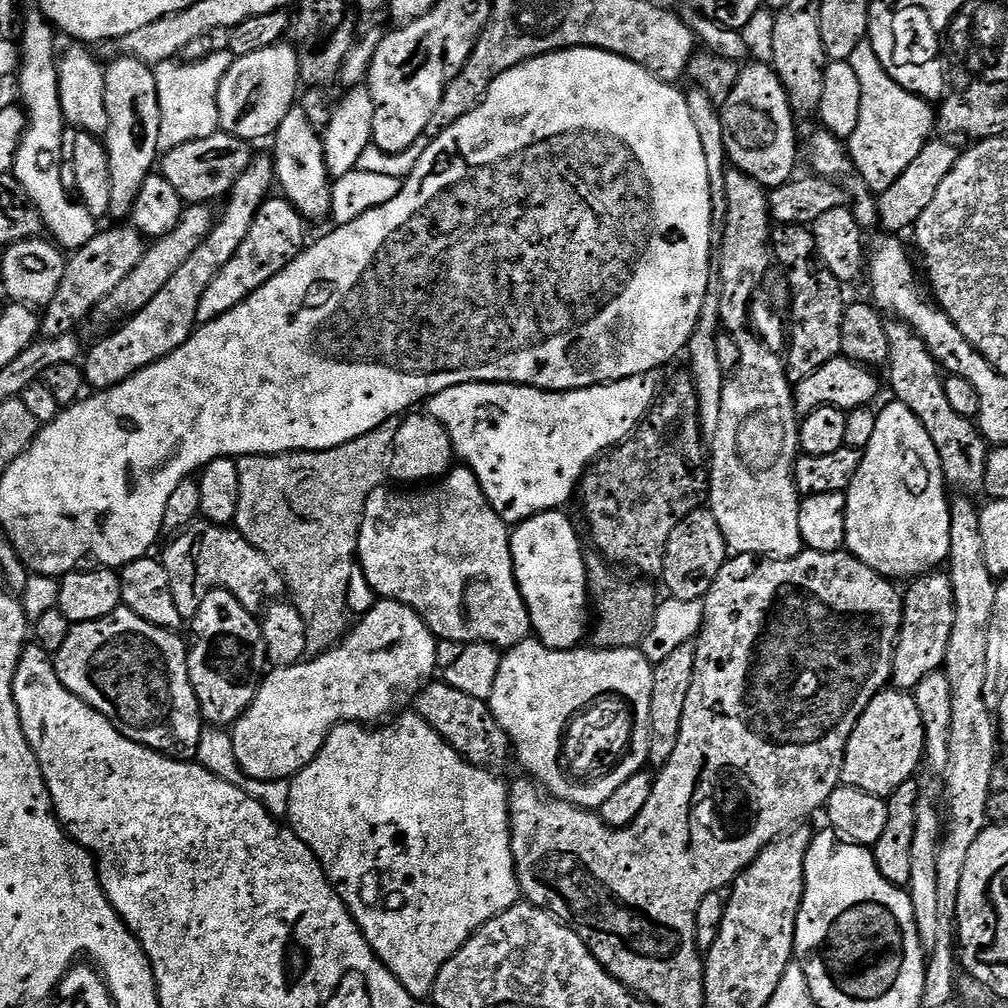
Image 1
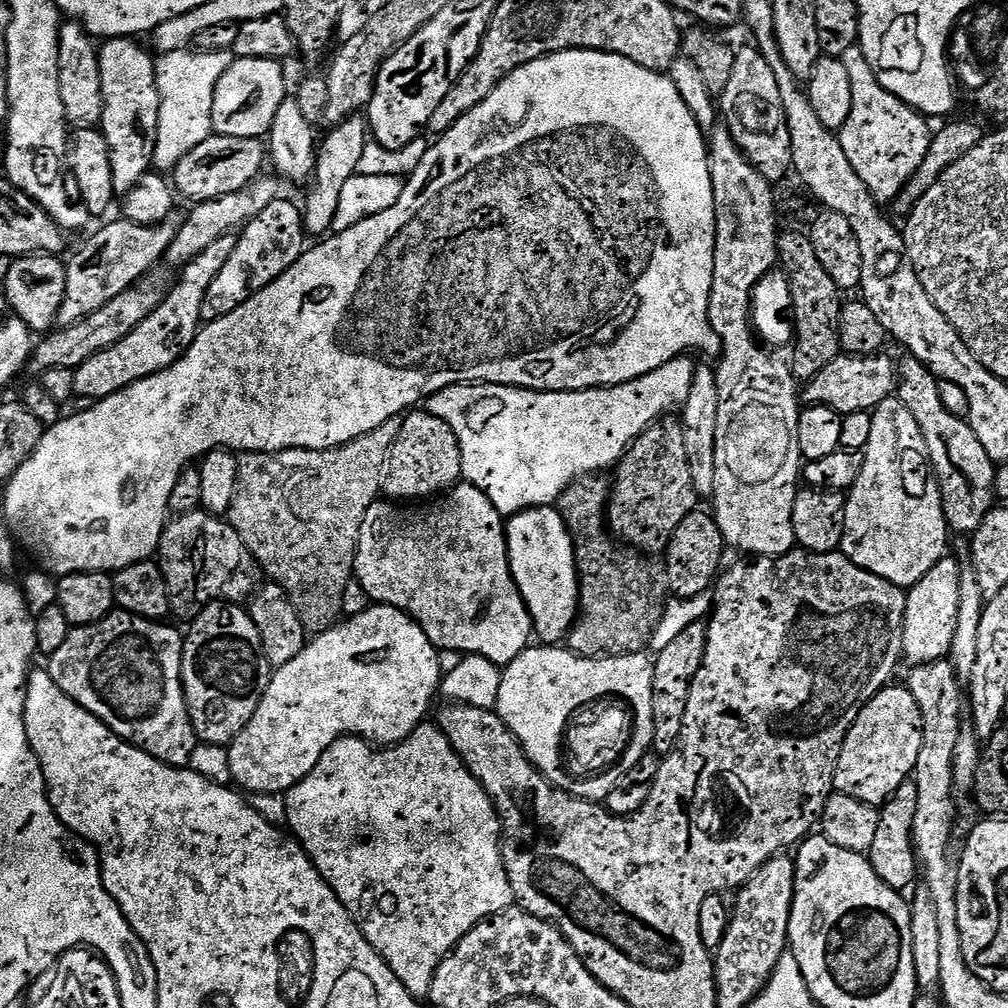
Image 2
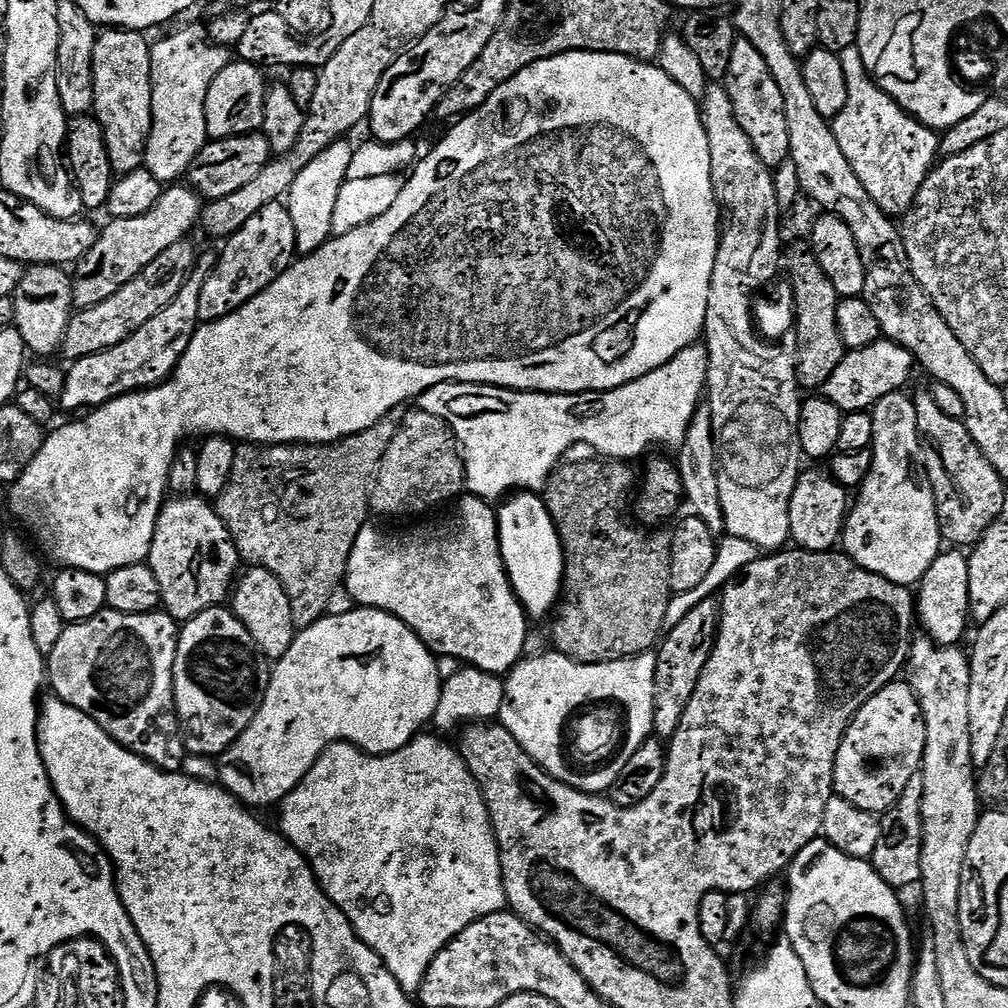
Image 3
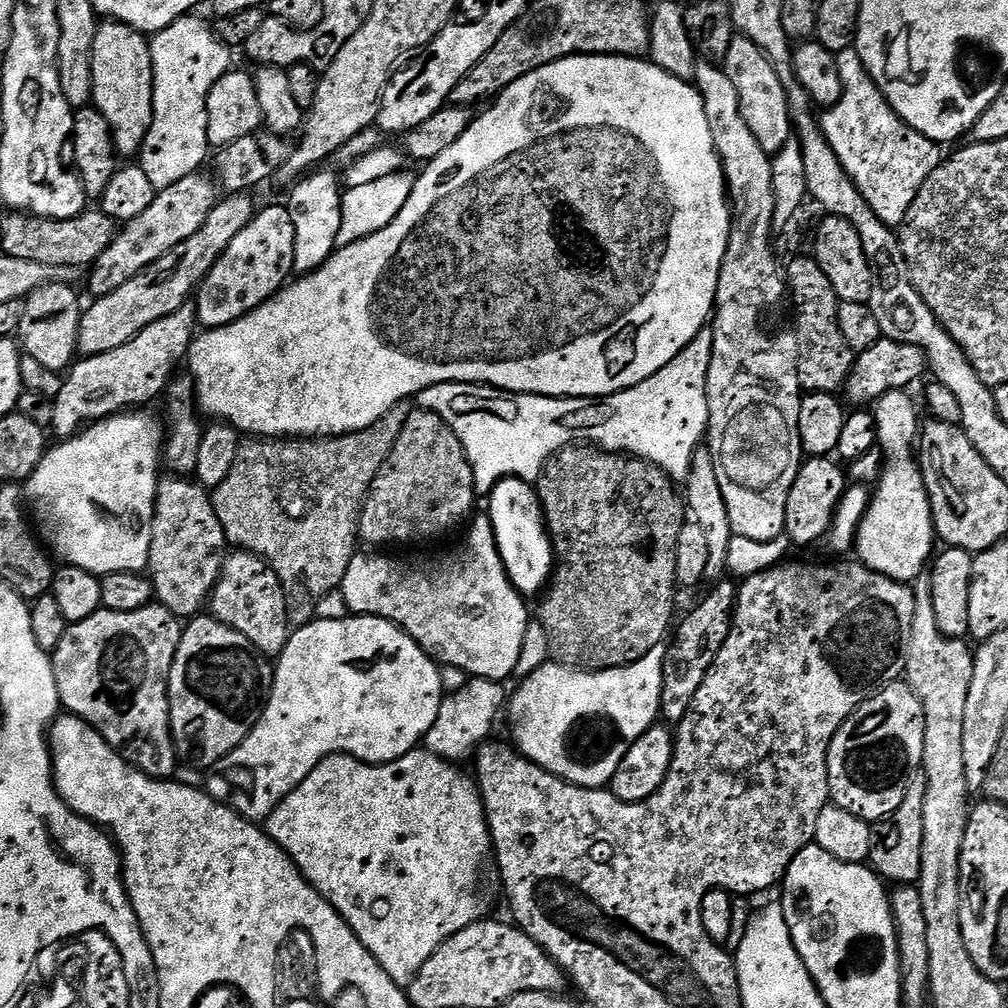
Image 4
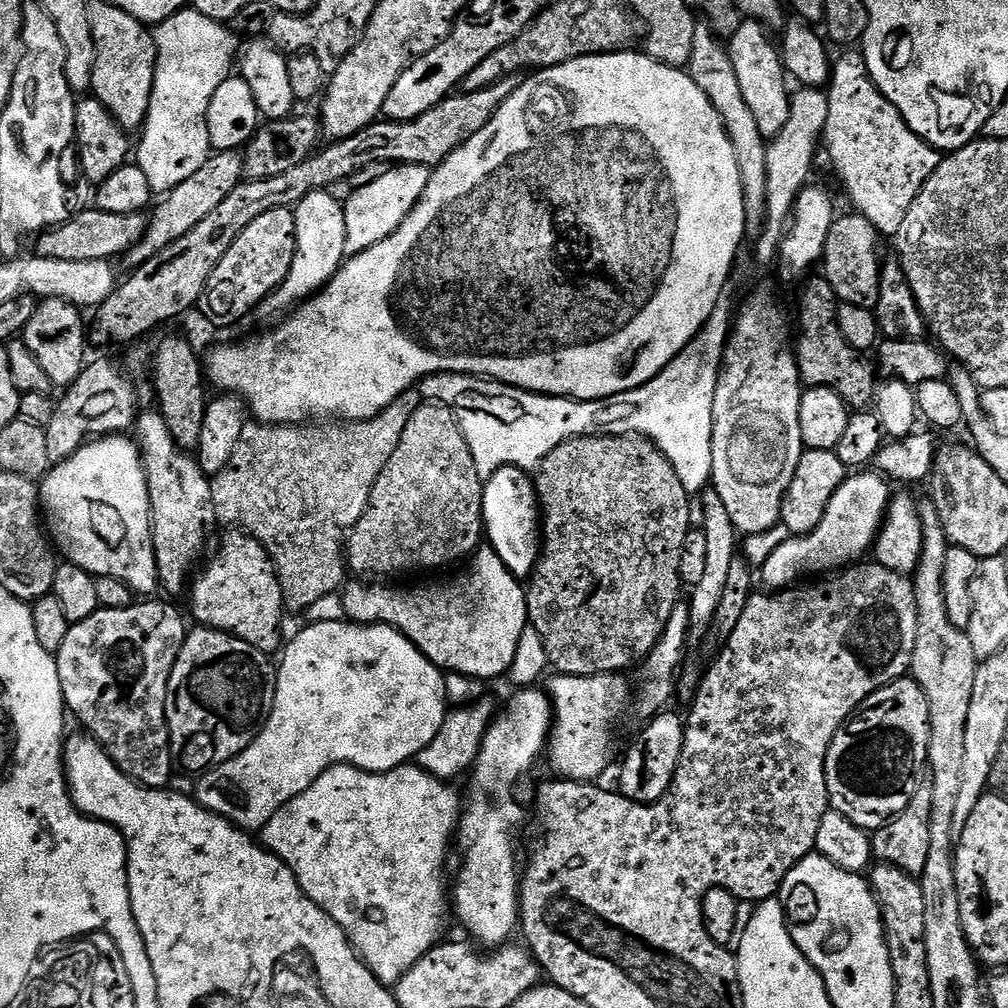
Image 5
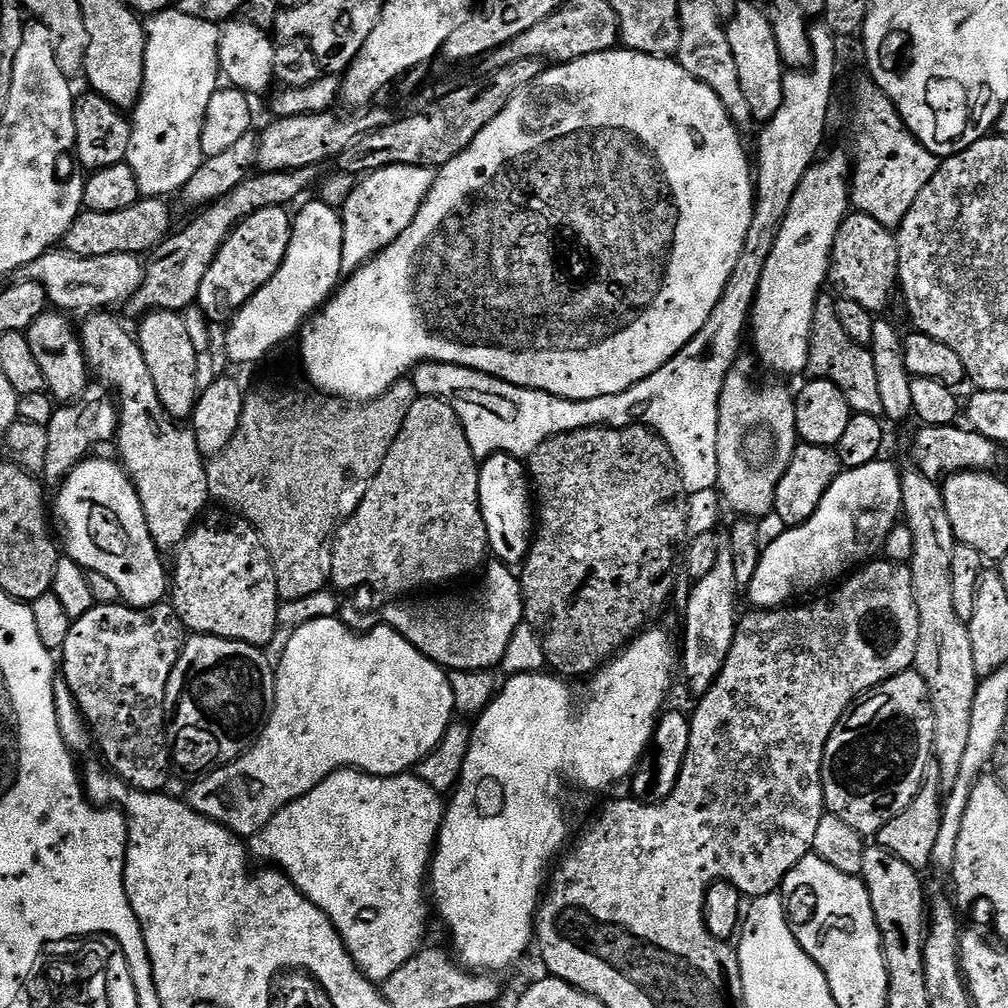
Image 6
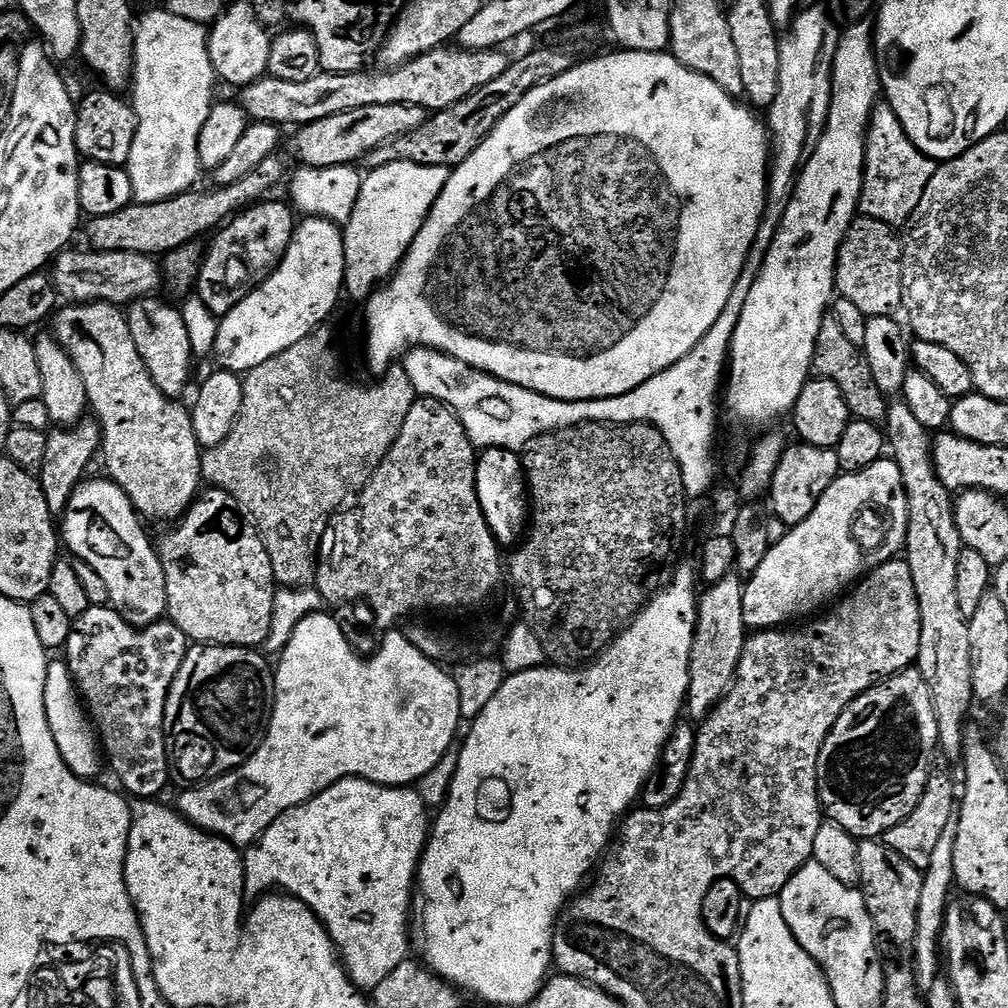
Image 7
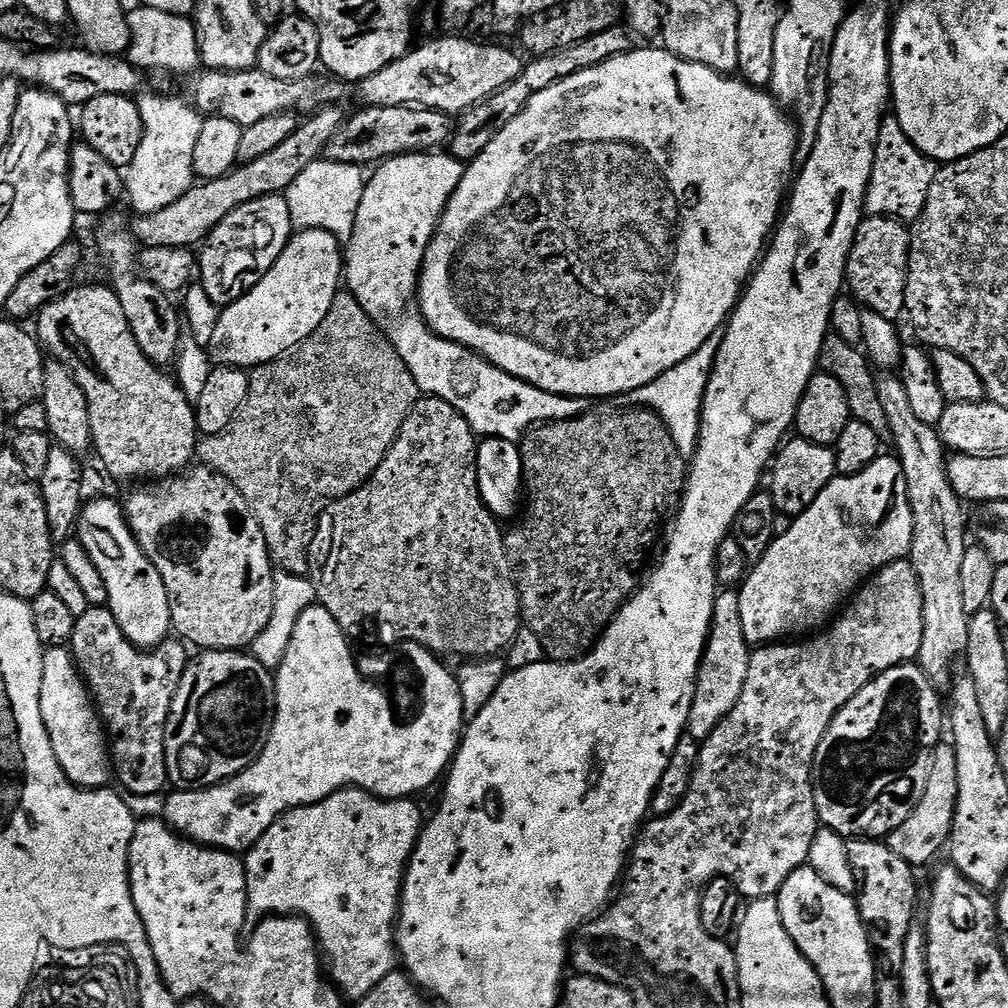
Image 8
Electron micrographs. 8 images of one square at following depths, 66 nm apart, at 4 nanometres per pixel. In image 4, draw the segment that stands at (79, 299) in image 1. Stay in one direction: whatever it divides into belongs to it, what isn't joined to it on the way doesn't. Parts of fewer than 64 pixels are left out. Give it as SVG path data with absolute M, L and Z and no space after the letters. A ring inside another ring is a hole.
M204 175L187 176L182 178L182 182L174 182L174 186L159 189L154 202L150 202L150 207L138 214L138 218L127 221L117 231L110 246L106 246L104 253L96 259L87 273L88 288L93 297L105 296L118 290L118 286L130 282L130 278L146 270L146 266L158 262L162 254L174 250L178 242L186 242L190 234L202 230L206 218L210 218L214 206L218 203L217 181L211 175Z

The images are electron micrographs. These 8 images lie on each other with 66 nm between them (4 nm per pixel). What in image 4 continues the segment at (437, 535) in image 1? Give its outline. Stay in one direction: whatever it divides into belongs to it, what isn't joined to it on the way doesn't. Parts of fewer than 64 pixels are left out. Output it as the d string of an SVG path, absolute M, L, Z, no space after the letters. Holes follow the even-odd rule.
M487 514L478 516L467 525L468 537L464 545L457 552L434 561L432 568L411 564L408 560L395 560L392 556L353 556L344 575L342 591L349 613L377 616L398 625L437 665L456 666L472 678L504 682L519 666L520 655L524 652L524 639L528 636L528 608L524 605L525 597L516 591L508 571L504 569L492 519Z

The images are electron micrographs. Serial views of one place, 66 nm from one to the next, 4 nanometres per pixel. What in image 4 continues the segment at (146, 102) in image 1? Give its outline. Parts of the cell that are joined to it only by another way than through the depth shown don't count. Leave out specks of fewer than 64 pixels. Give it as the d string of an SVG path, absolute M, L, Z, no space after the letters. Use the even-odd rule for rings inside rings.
M104 22L94 34L92 104L112 131L121 157L135 157L152 125L152 45L149 37L129 24Z

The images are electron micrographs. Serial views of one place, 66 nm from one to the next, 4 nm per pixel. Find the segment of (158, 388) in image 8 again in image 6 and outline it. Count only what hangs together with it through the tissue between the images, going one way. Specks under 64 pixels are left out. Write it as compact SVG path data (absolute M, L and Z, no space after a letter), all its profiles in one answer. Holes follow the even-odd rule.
M108 310L93 312L87 317L84 325L79 325L80 345L84 348L84 359L93 373L96 372L114 389L118 397L118 427L114 444L120 447L119 463L136 485L136 493L142 502L142 510L146 514L146 526L150 530L152 540L161 553L172 554L179 548L183 540L201 519L202 513L209 507L208 470L205 457L200 455L196 445L196 434L191 427L177 422L166 414L162 402L158 402L158 390L154 390L154 382L146 370L146 358L142 358L142 350L136 345L135 335L127 332Z

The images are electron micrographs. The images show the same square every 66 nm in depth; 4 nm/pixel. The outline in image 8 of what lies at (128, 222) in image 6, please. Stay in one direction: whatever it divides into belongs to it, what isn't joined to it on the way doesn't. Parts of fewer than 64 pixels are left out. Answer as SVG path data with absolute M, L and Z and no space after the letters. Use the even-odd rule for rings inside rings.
M340 106L321 108L319 112L309 115L308 120L297 127L296 133L282 146L262 154L262 158L254 158L254 162L246 164L237 163L232 171L222 178L205 180L197 183L178 202L166 206L166 210L158 210L154 214L146 214L133 219L130 231L137 245L144 248L186 248L195 249L203 245L208 235L216 229L218 222L238 206L246 206L246 202L254 202L263 196L278 196L287 193L288 187L310 166L315 160L321 159L328 151L328 143L336 137L338 130L343 126L346 119L345 109Z

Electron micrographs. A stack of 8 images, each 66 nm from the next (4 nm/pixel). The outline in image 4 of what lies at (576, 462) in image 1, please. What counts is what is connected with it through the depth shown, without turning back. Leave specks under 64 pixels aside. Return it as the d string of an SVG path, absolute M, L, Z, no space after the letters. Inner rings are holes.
M705 326L686 347L658 374L646 378L633 388L623 388L613 396L599 398L561 398L559 396L529 396L526 392L505 392L479 384L435 384L422 390L418 397L421 409L438 414L458 434L474 470L476 491L491 493L496 483L517 476L535 481L544 465L562 448L587 442L606 452L618 452L648 460L671 476L673 481L687 481L696 449L701 447L708 430L708 375L714 350L714 334Z

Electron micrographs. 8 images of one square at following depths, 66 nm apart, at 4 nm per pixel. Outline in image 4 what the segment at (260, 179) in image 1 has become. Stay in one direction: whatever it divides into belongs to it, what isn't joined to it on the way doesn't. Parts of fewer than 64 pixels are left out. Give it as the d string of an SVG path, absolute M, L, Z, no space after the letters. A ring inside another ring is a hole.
M189 302L174 310L174 314L146 326L146 330L126 342L126 346L118 346L118 350L109 350L107 354L77 359L67 369L62 390L54 397L54 422L51 431L57 432L60 438L74 436L95 421L115 416L125 410L148 406L144 404L158 399L159 396L161 399L177 375L176 367L179 364L181 367L197 335L196 305Z

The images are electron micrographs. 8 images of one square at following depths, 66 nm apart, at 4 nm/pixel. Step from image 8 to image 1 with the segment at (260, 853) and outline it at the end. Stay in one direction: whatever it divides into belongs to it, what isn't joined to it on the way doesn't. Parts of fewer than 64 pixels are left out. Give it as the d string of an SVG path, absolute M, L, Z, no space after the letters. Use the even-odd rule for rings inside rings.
M409 714L404 716L401 720L393 719L391 722L385 723L383 726L365 726L355 722L345 722L343 724L337 724L331 732L328 733L327 738L324 740L323 746L318 750L318 754L303 768L303 770L297 774L297 776L291 777L288 788L288 820L296 836L302 841L306 842L306 846L310 846L310 850L320 860L320 865L324 868L324 873L328 876L328 881L331 882L333 888L342 898L342 902L348 907L348 912L356 920L356 925L360 927L360 931L363 932L365 941L371 949L375 952L379 960L387 966L395 975L396 981L401 984L410 995L417 998L428 998L432 995L432 987L434 982L438 978L438 974L442 970L442 966L451 958L458 949L461 948L467 940L477 932L483 924L490 922L496 916L500 916L506 910L510 910L521 899L522 893L520 891L520 883L516 877L516 863L512 857L512 829L510 827L510 821L508 818L508 789L507 783L503 784L498 777L495 776L495 771L489 770L487 767L471 764L469 760L465 760L464 757L457 754L446 741L434 728L431 728L425 720L421 720L419 716L415 714Z

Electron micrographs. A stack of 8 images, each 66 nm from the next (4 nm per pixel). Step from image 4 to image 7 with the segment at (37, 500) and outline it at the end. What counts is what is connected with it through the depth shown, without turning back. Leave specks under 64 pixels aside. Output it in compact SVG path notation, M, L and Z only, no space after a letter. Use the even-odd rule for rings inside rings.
M107 478L101 480L85 479L76 485L68 508L62 517L62 540L73 552L76 560L86 562L98 570L98 575L106 581L106 590L110 590L110 601L123 615L137 626L155 624L165 619L168 603L166 602L166 574L162 570L160 554L154 540L144 533L145 525L130 498L115 482Z

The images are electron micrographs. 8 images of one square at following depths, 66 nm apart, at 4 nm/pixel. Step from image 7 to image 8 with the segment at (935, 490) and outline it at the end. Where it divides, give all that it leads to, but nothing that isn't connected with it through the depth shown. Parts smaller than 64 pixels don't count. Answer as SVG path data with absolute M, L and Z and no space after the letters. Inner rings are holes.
M888 374L877 379L878 402L882 402L882 410L886 410L888 419L887 435L896 443L894 449L902 466L902 474L906 478L906 494L912 511L912 550L910 559L918 574L918 582L922 586L922 646L918 663L920 669L930 678L937 690L944 690L954 679L952 667L956 659L963 657L968 651L968 621L970 617L962 606L962 558L966 541L964 541L964 508L960 497L954 494L954 486L950 486L948 477L948 459L946 449L940 440L939 431L933 425L921 422L910 406L910 397L906 395L906 386L899 375Z

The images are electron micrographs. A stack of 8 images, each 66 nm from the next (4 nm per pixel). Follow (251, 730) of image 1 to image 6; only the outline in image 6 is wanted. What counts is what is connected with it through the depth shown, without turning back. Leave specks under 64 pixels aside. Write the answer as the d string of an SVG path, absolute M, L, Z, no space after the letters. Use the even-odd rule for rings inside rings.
M331 616L330 618L318 618L311 620L295 629L292 636L284 644L284 653L280 656L280 664L275 665L276 669L276 701L272 717L268 719L268 725L264 728L264 733L256 739L256 743L226 766L217 768L215 772L207 773L203 778L197 779L196 784L186 795L187 803L192 805L192 809L198 814L202 814L208 820L218 822L223 828L228 828L241 838L250 838L258 830L262 830L290 802L302 798L302 794L310 794L314 786L318 786L330 774L339 772L342 768L354 768L357 772L367 772L370 776L403 776L411 773L416 765L421 764L432 751L442 742L446 730L454 723L454 713L456 712L454 702L454 691L452 691L448 681L449 673L434 663L430 658L426 658L402 634L398 634L393 628L379 626L373 632L365 631L357 634L343 619Z

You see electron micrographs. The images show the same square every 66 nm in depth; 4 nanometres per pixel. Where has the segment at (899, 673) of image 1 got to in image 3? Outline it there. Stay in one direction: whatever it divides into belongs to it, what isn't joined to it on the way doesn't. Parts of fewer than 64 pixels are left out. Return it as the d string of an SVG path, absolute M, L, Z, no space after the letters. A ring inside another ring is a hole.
M944 550L934 559L933 565L926 571L918 583L918 595L914 608L918 613L918 624L925 628L927 639L936 644L956 646L961 643L964 631L970 625L970 566L968 556L960 550Z

